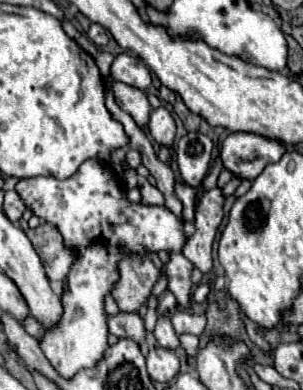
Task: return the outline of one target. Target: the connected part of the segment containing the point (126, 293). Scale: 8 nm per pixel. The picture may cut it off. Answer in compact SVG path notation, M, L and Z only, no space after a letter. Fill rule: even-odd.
M129 256L119 262L119 282L113 288L113 298L121 312L137 312L143 304L147 306L151 290L157 284L161 270L151 262L151 258Z

